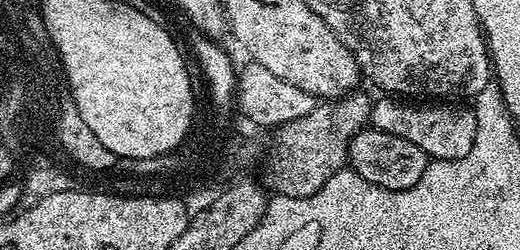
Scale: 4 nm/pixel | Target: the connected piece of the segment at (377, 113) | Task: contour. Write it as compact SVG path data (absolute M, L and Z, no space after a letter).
M380 96L372 103L370 126L373 130L390 132L390 136L402 136L410 144L418 144L429 159L454 160L466 156L474 144L476 135L476 112L468 104L420 104L411 106L411 101L397 100L392 96Z

